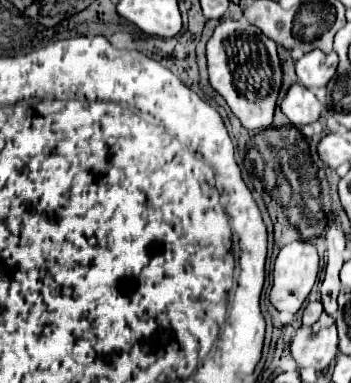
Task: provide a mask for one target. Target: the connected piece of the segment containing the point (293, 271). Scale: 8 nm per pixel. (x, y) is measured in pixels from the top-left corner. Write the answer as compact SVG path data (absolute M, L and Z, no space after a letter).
M297 240L297 242L283 246L281 252L275 258L273 288L271 288L271 294L269 294L271 304L279 312L293 312L295 314L301 308L301 304L305 302L305 298L309 296L317 274L319 274L319 256L317 256L317 248L311 242Z

